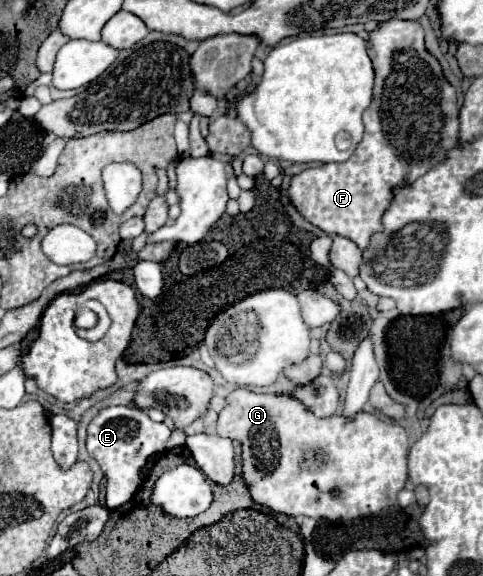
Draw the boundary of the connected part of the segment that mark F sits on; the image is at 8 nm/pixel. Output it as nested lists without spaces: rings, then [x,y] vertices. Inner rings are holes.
[[[387,20],[369,32],[367,54],[375,70],[373,100],[363,112],[365,132],[357,150],[347,162],[323,164],[293,176],[289,198],[293,206],[317,228],[329,236],[339,234],[351,238],[359,248],[369,244],[373,232],[381,230],[381,214],[393,198],[393,188],[415,182],[421,174],[429,172],[437,162],[445,160],[449,148],[459,142],[459,108],[455,88],[445,80],[439,62],[425,50],[423,28],[415,20]]]

